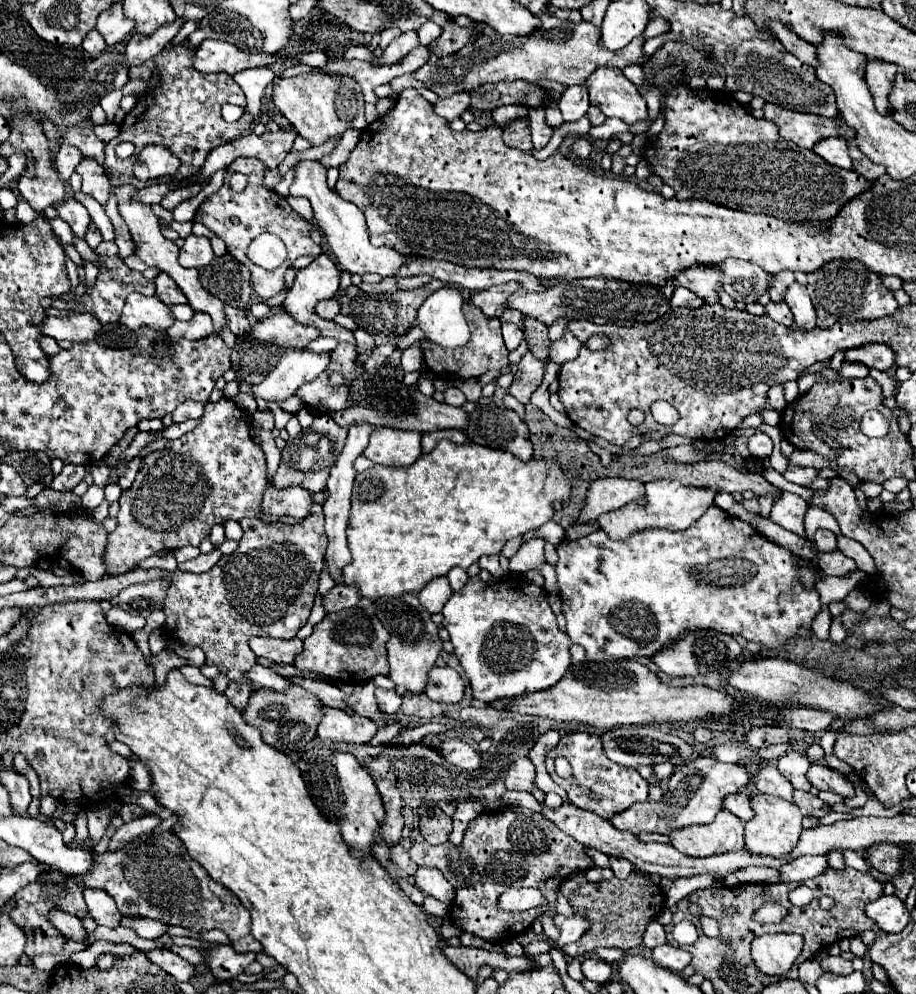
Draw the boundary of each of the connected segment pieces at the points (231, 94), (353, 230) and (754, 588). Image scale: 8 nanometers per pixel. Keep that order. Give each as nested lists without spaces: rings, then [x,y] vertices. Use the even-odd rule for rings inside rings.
[[[185,41],[177,47],[173,47],[171,51],[159,53],[157,59],[149,59],[145,65],[129,69],[131,79],[143,79],[143,81],[149,81],[151,75],[157,71],[161,75],[163,83],[161,83],[161,87],[155,87],[155,89],[147,91],[137,101],[135,109],[131,113],[127,113],[127,117],[123,119],[119,137],[107,143],[105,165],[107,165],[113,179],[109,180],[112,187],[132,184],[140,190],[154,184],[154,180],[140,181],[133,176],[135,155],[143,149],[143,145],[153,145],[153,143],[165,145],[173,155],[177,155],[181,159],[181,167],[171,179],[171,183],[179,185],[181,181],[197,175],[197,171],[201,169],[201,163],[205,163],[205,157],[211,149],[237,139],[239,135],[243,135],[245,127],[250,129],[252,126],[254,118],[247,111],[244,111],[243,116],[237,123],[225,123],[225,119],[221,117],[221,107],[226,103],[230,103],[245,109],[247,104],[245,93],[233,81],[233,77],[229,77],[225,73],[213,73],[213,75],[199,73],[191,65],[191,57],[193,57],[193,51],[189,49],[189,45]],[[121,141],[131,141],[135,145],[135,155],[133,157],[119,159],[115,155],[115,145],[121,143]]]
[[[299,161],[295,163],[293,171],[295,171],[295,177],[289,191],[293,197],[309,199],[315,213],[315,223],[321,229],[321,233],[327,237],[327,243],[331,245],[331,251],[339,267],[343,271],[357,273],[357,275],[365,275],[365,273],[379,273],[383,277],[395,275],[395,269],[401,267],[407,261],[407,257],[397,255],[397,251],[389,247],[373,247],[369,243],[369,233],[367,233],[363,213],[353,203],[341,199],[335,191],[329,189],[327,179],[325,179],[327,169],[319,161]]]
[[[711,505],[697,523],[693,523],[693,527],[685,529],[685,531],[641,531],[637,535],[633,535],[631,543],[617,543],[613,539],[609,539],[601,529],[581,537],[581,539],[563,539],[557,545],[557,553],[559,553],[559,567],[555,565],[555,571],[559,575],[559,587],[561,587],[561,601],[563,601],[563,615],[567,619],[567,635],[573,643],[585,647],[585,659],[587,661],[607,661],[607,659],[635,659],[635,657],[653,657],[657,651],[665,649],[671,645],[671,641],[679,639],[679,635],[683,631],[695,631],[695,629],[713,629],[725,635],[741,635],[747,641],[753,641],[757,645],[761,645],[763,651],[773,651],[773,649],[781,649],[787,645],[789,639],[793,639],[797,635],[797,631],[803,629],[811,629],[813,619],[819,615],[823,603],[819,597],[819,591],[815,587],[807,589],[799,577],[801,565],[799,565],[799,557],[793,555],[789,549],[767,541],[761,533],[757,533],[751,525],[747,525],[745,521],[727,515],[723,509],[719,509],[717,505]]]

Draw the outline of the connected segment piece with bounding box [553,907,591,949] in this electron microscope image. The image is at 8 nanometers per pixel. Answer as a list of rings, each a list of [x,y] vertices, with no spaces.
[[[573,907],[573,915],[571,915],[571,917],[555,915],[555,923],[557,923],[557,927],[561,929],[559,941],[557,941],[557,945],[553,945],[553,947],[557,947],[557,949],[561,949],[561,947],[567,945],[567,943],[579,941],[579,939],[587,933],[587,929],[591,927],[591,921],[589,921],[585,915],[581,915],[575,907]]]

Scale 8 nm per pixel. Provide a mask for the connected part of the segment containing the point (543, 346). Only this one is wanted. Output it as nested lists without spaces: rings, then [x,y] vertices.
[[[525,317],[523,319],[523,333],[525,333],[525,341],[529,345],[529,349],[541,359],[545,361],[547,355],[549,355],[549,337],[547,337],[547,325],[543,325],[541,321],[533,321],[531,317]]]

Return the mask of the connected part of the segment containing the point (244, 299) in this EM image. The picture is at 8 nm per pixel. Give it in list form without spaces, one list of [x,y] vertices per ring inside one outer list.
[[[229,253],[223,257],[215,257],[213,263],[201,269],[199,273],[201,273],[201,283],[205,283],[205,289],[211,295],[217,295],[221,301],[233,307],[237,307],[237,299],[243,309],[249,307],[251,303],[249,297],[253,293],[249,281],[249,269],[237,263]]]

